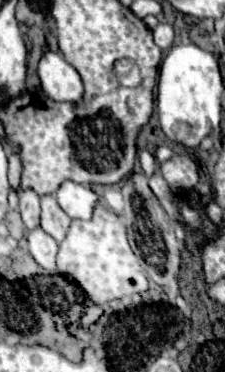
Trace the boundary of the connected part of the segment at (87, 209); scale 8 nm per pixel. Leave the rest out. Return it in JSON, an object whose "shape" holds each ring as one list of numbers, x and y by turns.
{"shape":[[65,181,55,197,61,209,73,219,89,219,99,203,99,195,93,189,75,181]]}

